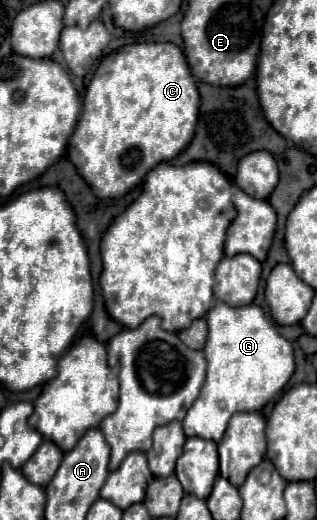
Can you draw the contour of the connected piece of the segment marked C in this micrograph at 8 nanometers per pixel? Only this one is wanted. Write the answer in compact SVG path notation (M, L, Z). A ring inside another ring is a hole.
M134 43L104 57L86 89L80 121L70 137L68 157L96 197L122 197L140 185L146 173L162 161L174 159L194 137L200 95L196 79L180 47L174 43Z

